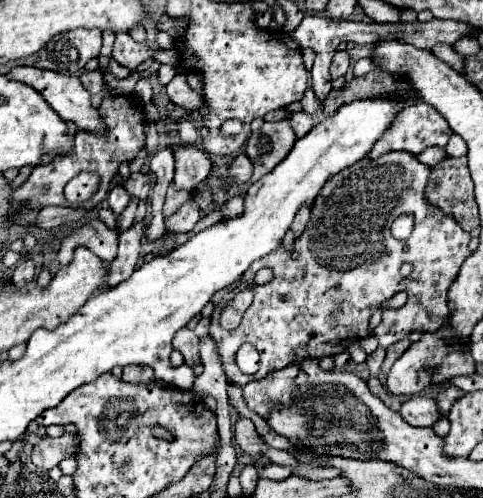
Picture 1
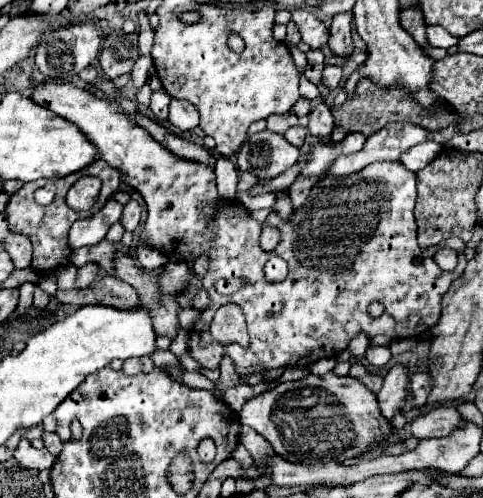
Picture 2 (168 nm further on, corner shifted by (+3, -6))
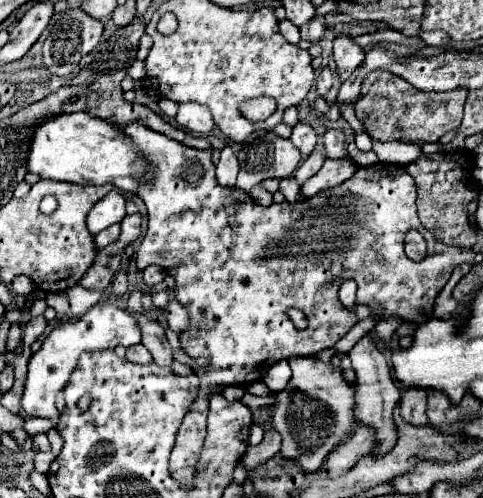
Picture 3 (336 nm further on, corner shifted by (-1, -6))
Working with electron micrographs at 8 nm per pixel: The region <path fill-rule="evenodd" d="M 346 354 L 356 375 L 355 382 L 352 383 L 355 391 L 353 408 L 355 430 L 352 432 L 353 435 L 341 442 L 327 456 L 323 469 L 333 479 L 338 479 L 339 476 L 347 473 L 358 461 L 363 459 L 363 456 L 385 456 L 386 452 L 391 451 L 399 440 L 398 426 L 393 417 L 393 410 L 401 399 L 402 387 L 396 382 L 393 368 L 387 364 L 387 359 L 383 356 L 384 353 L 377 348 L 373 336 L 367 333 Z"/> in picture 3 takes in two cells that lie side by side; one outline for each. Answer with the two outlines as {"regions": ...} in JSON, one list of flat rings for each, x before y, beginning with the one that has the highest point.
{"regions":[[[370,333,363,335,353,345,353,349,346,353,355,371,354,388,354,426,365,426,374,432,376,441,375,447,370,455,373,457,385,456,386,452,391,451,399,440,398,426,393,417,395,405,399,403,402,394,402,387,396,382,393,376,393,368,387,364,384,353,377,348,373,336]],[[355,427,352,434,331,451,324,463,323,469,333,479,338,479,339,476,347,473,358,461,363,459,363,456,370,455,376,445,374,432,369,427]]]}

